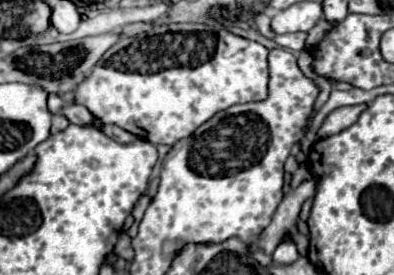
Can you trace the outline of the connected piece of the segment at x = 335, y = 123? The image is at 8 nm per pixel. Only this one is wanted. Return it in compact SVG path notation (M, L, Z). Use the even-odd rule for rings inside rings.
M347 105L347 107L339 107L335 111L331 111L323 125L319 127L317 131L317 137L323 139L323 137L329 137L329 135L335 135L343 129L347 129L349 125L353 125L357 121L357 117L361 115L361 111L365 111L367 107L365 105Z

